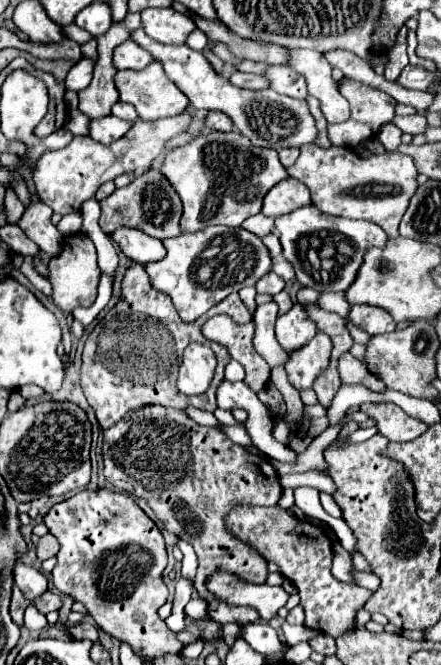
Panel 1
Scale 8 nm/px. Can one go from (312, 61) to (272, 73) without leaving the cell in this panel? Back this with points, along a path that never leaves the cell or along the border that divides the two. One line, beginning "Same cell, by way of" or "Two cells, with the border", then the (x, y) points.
Two cells, with the border (285, 64), (289, 68), (292, 68), (292, 71), (299, 72), (300, 75), (304, 76), (310, 95)

